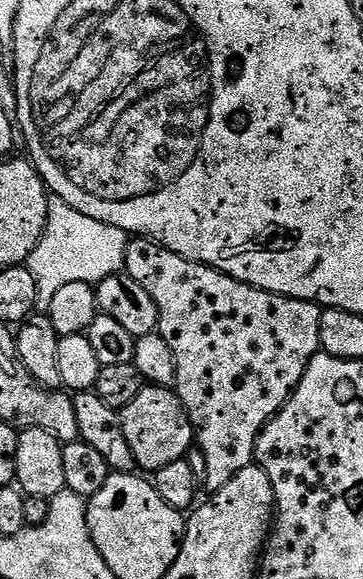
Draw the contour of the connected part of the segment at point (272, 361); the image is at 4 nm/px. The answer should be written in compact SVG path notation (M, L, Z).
M147 238L129 239L124 268L126 275L154 298L160 319L159 334L166 338L170 350L174 350L174 362L178 362L174 391L195 429L195 447L206 454L207 475L203 487L209 493L222 490L239 471L254 464L260 431L284 409L298 382L302 382L306 366L321 351L322 309L309 300L279 296L238 282L225 272L182 258Z

